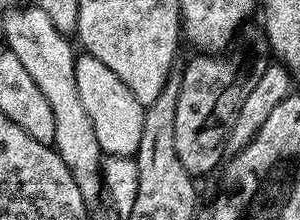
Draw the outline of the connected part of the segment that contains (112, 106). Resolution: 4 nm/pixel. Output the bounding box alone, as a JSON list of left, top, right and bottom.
[75,54,145,157]

